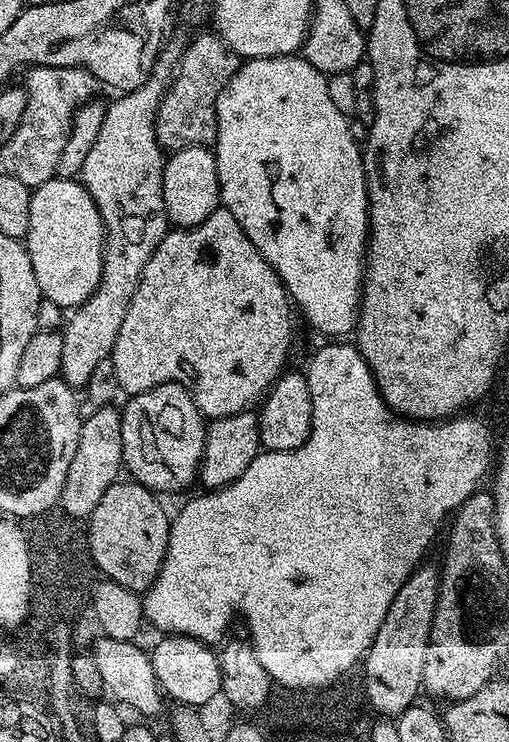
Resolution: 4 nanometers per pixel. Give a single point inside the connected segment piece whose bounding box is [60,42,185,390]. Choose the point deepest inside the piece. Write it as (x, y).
(124, 172)

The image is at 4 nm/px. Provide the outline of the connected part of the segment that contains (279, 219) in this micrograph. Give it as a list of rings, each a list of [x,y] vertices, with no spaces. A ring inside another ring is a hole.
[[[303,55],[271,56],[270,58],[258,58],[257,60],[245,59],[240,68],[230,78],[230,82],[218,94],[216,103],[216,143],[214,155],[216,169],[218,170],[218,182],[220,183],[220,203],[223,207],[238,218],[242,230],[254,242],[254,246],[270,262],[270,266],[278,274],[278,278],[284,284],[288,292],[288,299],[302,315],[308,319],[312,328],[317,328],[324,338],[344,338],[356,327],[360,310],[360,294],[364,291],[364,265],[366,263],[366,245],[368,243],[368,179],[364,173],[364,153],[361,145],[356,144],[352,137],[352,128],[349,117],[334,106],[330,99],[328,89],[328,77],[319,72],[310,62],[306,62]]]

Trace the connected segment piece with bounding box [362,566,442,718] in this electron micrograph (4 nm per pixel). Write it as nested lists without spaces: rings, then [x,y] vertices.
[[[424,567],[413,571],[398,590],[394,602],[390,602],[390,610],[386,610],[386,618],[382,618],[382,626],[378,626],[378,634],[362,661],[362,691],[367,707],[380,712],[376,714],[384,718],[401,716],[407,708],[417,703],[419,696],[416,695],[421,695],[424,687],[422,666],[426,663],[426,646],[442,579],[437,569],[435,572]]]

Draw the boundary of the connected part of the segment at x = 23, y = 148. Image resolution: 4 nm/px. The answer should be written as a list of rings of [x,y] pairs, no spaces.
[[[32,66],[27,69],[26,114],[18,122],[18,130],[2,145],[2,152],[8,159],[6,171],[18,182],[37,180],[39,184],[56,176],[58,158],[68,141],[72,129],[72,119],[81,104],[87,104],[97,95],[98,82],[84,68],[42,68]]]

